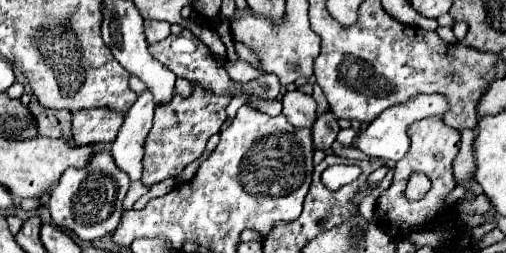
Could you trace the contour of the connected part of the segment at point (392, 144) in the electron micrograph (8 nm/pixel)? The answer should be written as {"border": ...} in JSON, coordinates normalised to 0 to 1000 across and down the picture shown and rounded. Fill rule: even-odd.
{"border":[[[826,372],[818,387],[810,387],[806,403],[791,403],[767,435],[759,435],[759,451],[751,451],[743,474],[735,474],[727,490],[723,514],[715,514],[704,585],[711,585],[719,609],[727,617],[747,617],[747,625],[763,625],[763,632],[791,632],[802,593],[806,593],[806,561],[810,545],[802,538],[802,498],[834,474],[842,458],[877,458],[885,443],[885,387],[877,387],[874,372]]]}

